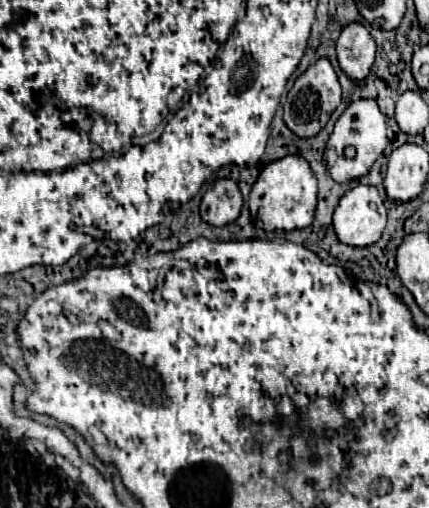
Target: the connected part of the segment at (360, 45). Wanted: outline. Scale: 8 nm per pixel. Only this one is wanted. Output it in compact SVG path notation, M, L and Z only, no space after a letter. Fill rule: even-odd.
M352 22L344 26L336 42L336 52L340 68L352 80L364 80L370 74L376 56L376 42L360 22Z

